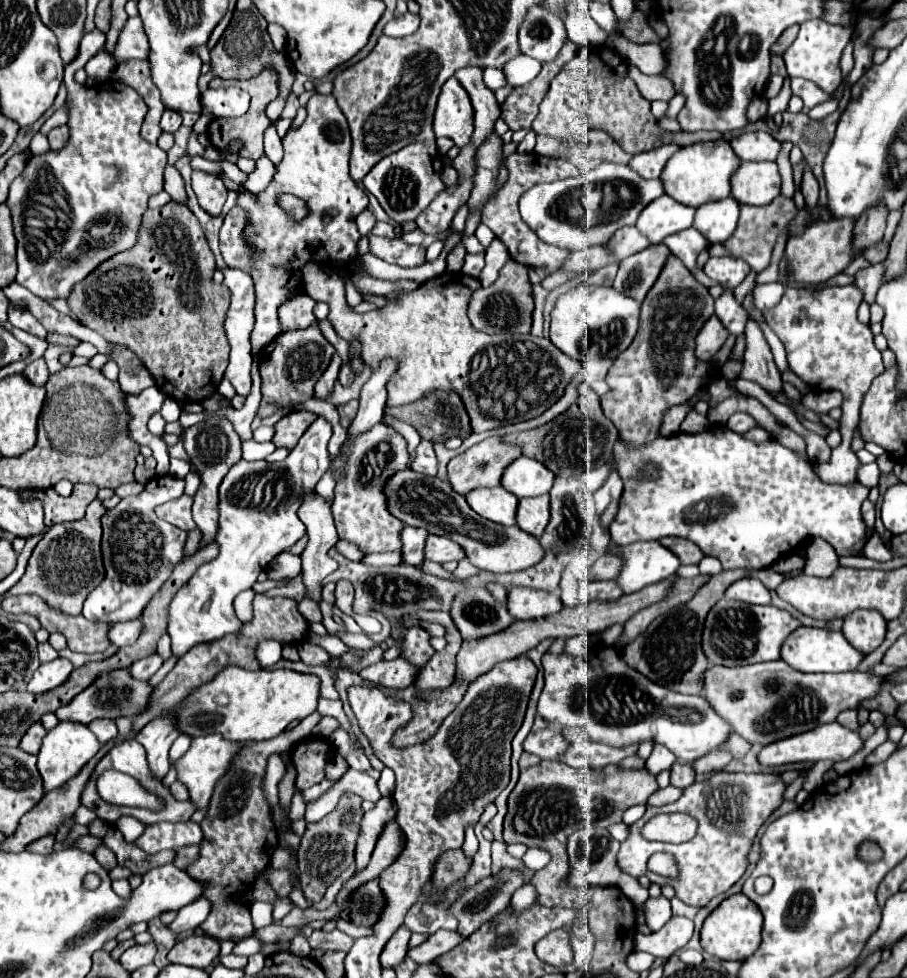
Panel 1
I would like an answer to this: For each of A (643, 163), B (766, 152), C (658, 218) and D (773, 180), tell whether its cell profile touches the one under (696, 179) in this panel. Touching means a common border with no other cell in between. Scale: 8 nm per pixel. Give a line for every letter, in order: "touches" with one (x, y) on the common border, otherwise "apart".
A: touches (669, 160)
B: touches (735, 152)
C: touches (679, 201)
D: touches (732, 177)

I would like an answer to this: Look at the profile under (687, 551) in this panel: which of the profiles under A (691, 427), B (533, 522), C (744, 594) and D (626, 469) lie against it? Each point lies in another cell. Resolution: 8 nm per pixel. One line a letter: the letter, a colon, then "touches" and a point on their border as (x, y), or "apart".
A: apart
B: apart
C: apart
D: touches (685, 539)

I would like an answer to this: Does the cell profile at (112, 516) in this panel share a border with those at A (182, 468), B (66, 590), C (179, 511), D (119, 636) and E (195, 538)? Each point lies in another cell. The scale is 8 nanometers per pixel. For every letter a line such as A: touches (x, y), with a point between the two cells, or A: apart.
A: touches (175, 476)
B: touches (102, 562)
C: touches (169, 521)
D: touches (125, 621)
E: touches (185, 544)

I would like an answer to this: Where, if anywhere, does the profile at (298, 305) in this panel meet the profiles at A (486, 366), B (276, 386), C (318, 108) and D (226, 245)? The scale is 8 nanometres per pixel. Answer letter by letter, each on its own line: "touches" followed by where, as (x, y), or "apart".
A: touches (310, 297)
B: touches (299, 329)
C: touches (279, 306)
D: apart

